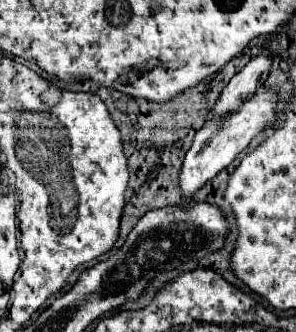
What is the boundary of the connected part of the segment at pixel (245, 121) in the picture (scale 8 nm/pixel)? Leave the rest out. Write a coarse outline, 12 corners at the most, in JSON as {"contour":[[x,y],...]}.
{"contour":[[259,88],[223,122],[207,122],[185,154],[181,196],[195,192],[275,120]]}

